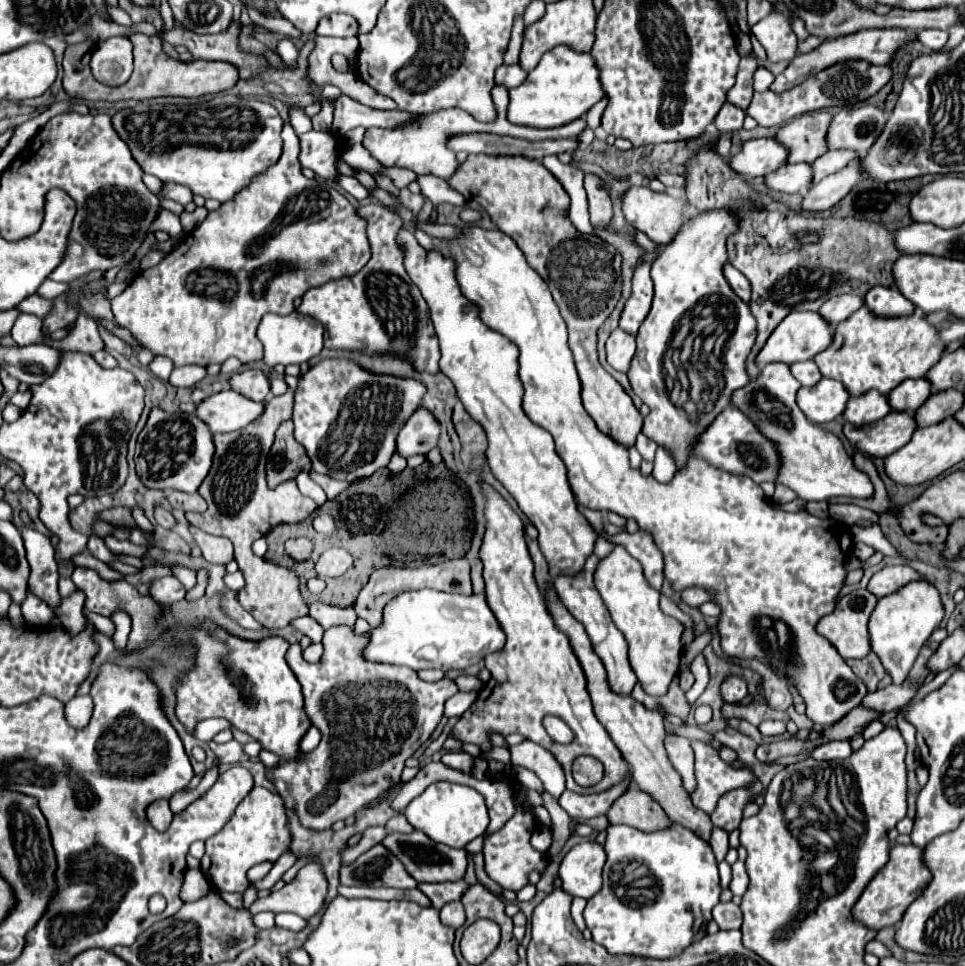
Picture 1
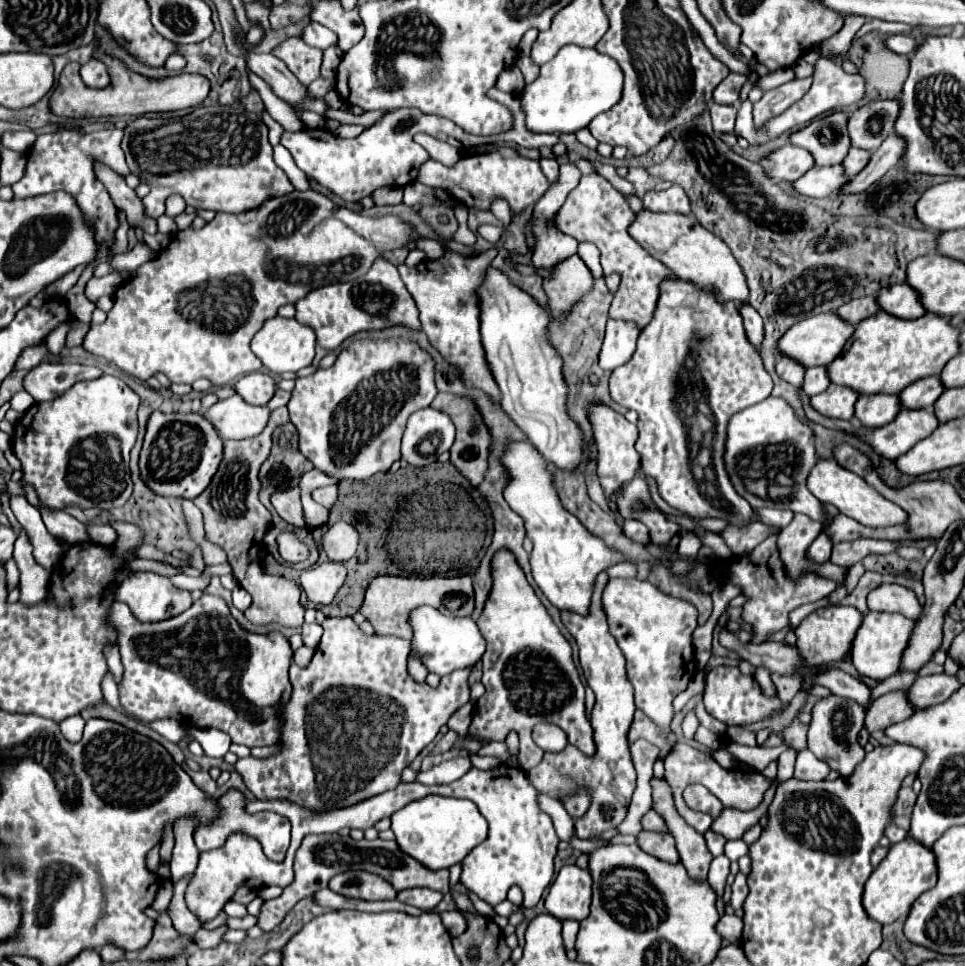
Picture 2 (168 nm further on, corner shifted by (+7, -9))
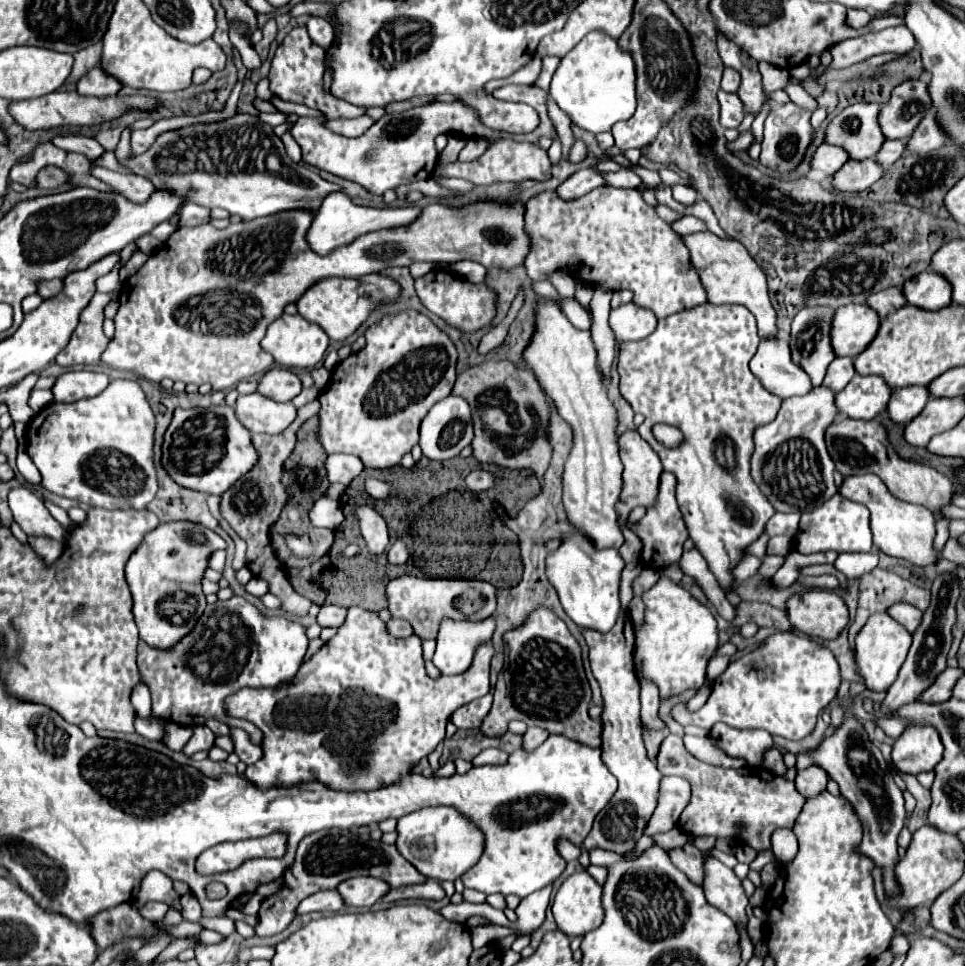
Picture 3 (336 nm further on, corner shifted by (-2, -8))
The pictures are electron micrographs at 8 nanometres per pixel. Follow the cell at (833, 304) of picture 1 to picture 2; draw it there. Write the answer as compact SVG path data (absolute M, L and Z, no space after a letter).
M858 298L858 300L850 300L850 302L842 304L838 308L838 316L848 324L858 324L860 320L876 314L878 310L880 308L874 298Z

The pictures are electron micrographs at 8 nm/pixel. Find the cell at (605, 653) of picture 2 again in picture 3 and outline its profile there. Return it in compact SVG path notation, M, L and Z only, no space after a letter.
M637 561L627 563L621 575L619 595L623 599L623 615L619 615L619 623L607 633L597 635L597 631L583 631L583 637L589 645L589 661L595 679L601 685L605 709L601 715L603 721L603 761L609 771L619 779L619 789L613 795L613 801L599 813L595 819L595 827L583 841L583 847L589 849L607 849L619 855L625 855L635 849L637 839L643 837L643 831L657 807L659 799L659 783L663 775L659 773L657 765L647 757L643 739L641 739L641 719L639 719L639 679L635 675L633 665L633 651L635 651L635 631L631 627L627 605L633 597L633 581L639 577L641 567Z

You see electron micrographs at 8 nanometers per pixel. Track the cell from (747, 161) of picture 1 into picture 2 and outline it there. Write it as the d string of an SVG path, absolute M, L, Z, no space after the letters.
M792 144L770 152L766 160L770 162L770 166L764 172L774 182L792 182L814 166L810 152L806 152L804 148L794 148Z

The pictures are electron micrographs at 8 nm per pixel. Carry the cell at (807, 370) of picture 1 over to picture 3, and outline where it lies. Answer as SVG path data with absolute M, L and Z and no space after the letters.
M837 357L825 375L825 381L829 387L835 387L835 391L841 391L847 387L847 383L855 377L855 367L853 367L853 357Z

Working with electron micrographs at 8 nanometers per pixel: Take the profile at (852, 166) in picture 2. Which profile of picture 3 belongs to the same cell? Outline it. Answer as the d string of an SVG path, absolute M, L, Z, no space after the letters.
M901 139L885 141L883 147L881 147L881 151L879 151L879 155L877 155L879 163L883 163L883 167L893 165L897 159L903 157L903 153L905 153L905 145L907 145L907 141L901 141Z

